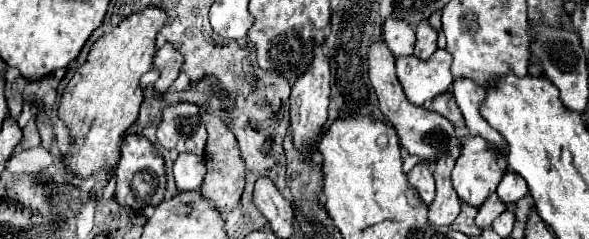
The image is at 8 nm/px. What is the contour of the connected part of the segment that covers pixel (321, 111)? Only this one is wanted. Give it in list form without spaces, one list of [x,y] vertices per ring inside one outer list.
[[[317,44],[313,62],[309,68],[295,80],[291,90],[291,128],[293,128],[293,144],[297,150],[305,152],[307,144],[315,144],[319,140],[321,126],[327,120],[327,106],[329,106],[329,84],[331,84],[331,72],[329,72],[329,60],[325,60],[323,46]]]

